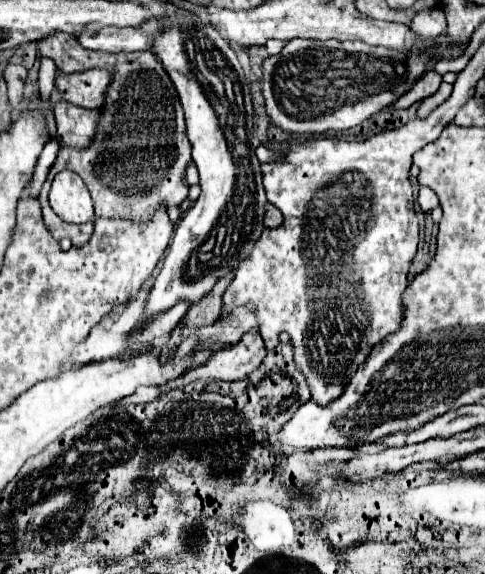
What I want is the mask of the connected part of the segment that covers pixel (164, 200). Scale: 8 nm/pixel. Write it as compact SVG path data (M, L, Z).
M50 34L50 38L42 38L42 42L36 42L38 52L52 58L58 66L60 72L72 74L72 72L86 72L90 68L98 68L98 70L108 70L112 74L112 82L104 94L104 104L100 108L100 120L96 126L96 134L90 142L88 148L82 150L74 150L72 146L62 146L58 150L56 162L52 164L48 178L42 186L42 192L38 196L40 204L42 204L42 216L44 216L44 224L50 230L50 234L60 240L60 238L70 238L72 246L84 246L86 240L90 240L92 236L92 224L68 224L62 222L62 218L58 214L52 212L52 208L48 206L48 190L52 184L52 178L56 172L60 170L72 170L76 174L80 174L80 178L84 180L86 188L92 194L94 206L96 206L96 214L100 218L122 218L122 220L130 220L130 222L150 222L150 218L154 216L154 210L158 208L170 208L170 206L180 206L186 196L188 196L188 184L184 180L186 176L186 168L192 162L190 156L190 140L186 136L186 124L184 124L184 110L180 104L180 98L174 90L174 84L170 82L170 76L166 74L166 68L162 66L162 62L158 62L158 56L154 52L96 52L96 50L84 50L78 42L78 38L68 36L68 34Z

